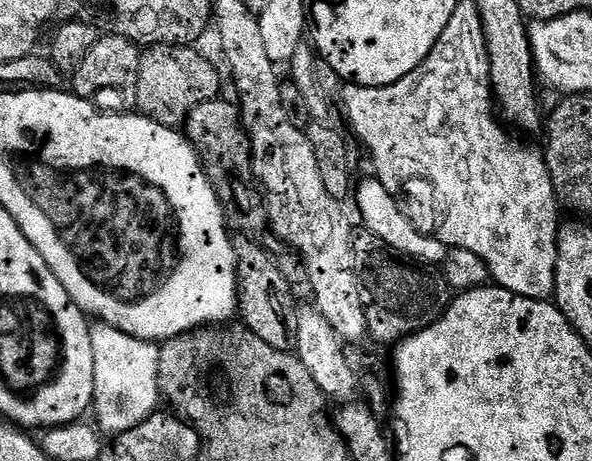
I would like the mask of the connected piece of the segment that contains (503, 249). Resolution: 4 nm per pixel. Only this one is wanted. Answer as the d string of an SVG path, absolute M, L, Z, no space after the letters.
M484 24L478 26L478 50L466 50L466 46L462 46L462 50L458 50L458 62L434 62L434 53L428 52L426 59L411 74L404 76L391 86L343 85L341 105L346 106L346 114L350 117L350 126L354 129L355 136L366 145L366 150L370 153L375 179L379 180L390 194L399 197L406 196L410 202L414 201L420 193L424 194L432 212L421 221L419 220L418 224L421 229L435 230L436 237L449 248L468 248L468 252L476 252L476 256L480 256L480 260L484 260L484 264L488 264L491 279L508 292L516 292L520 296L528 296L529 298L553 299L554 285L556 284L560 203L552 188L552 176L548 172L545 153L539 147L537 150L536 147L529 146L528 143L521 142L518 138L513 138L509 134L511 131L496 117L496 103L490 89L490 69L488 68L486 41L484 40Z

